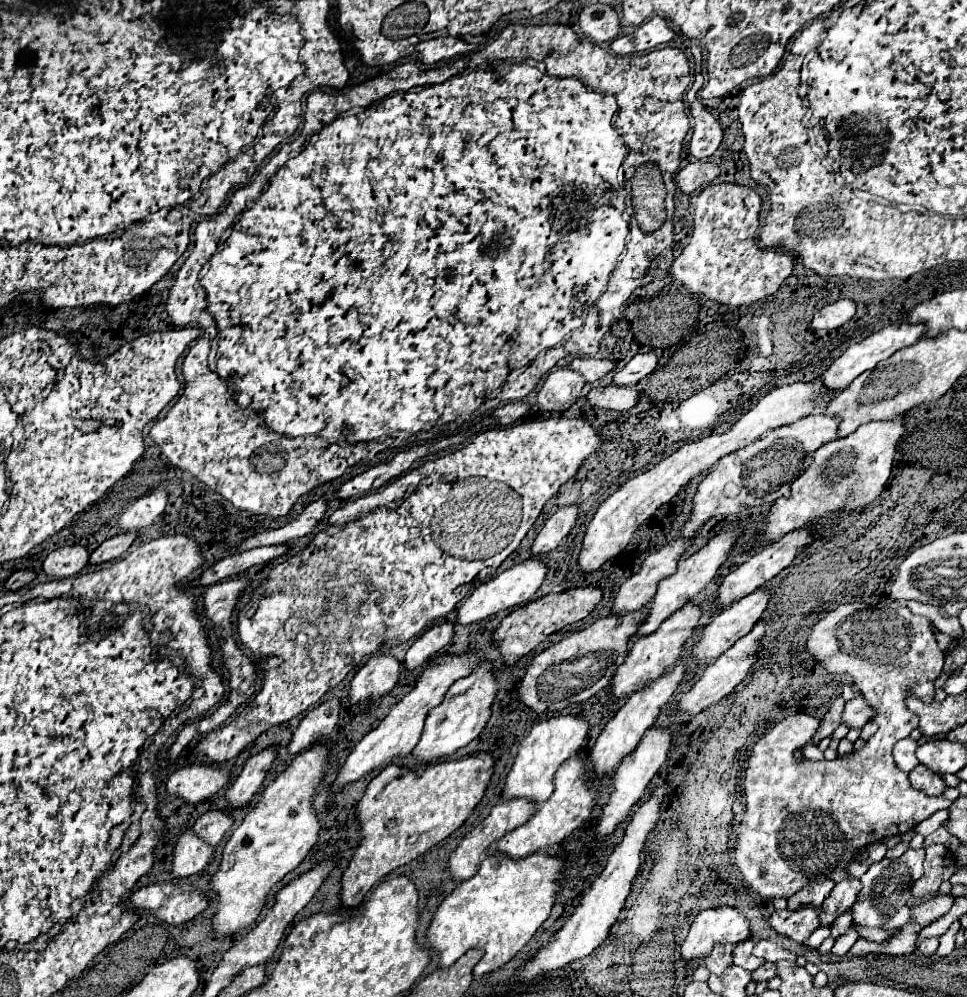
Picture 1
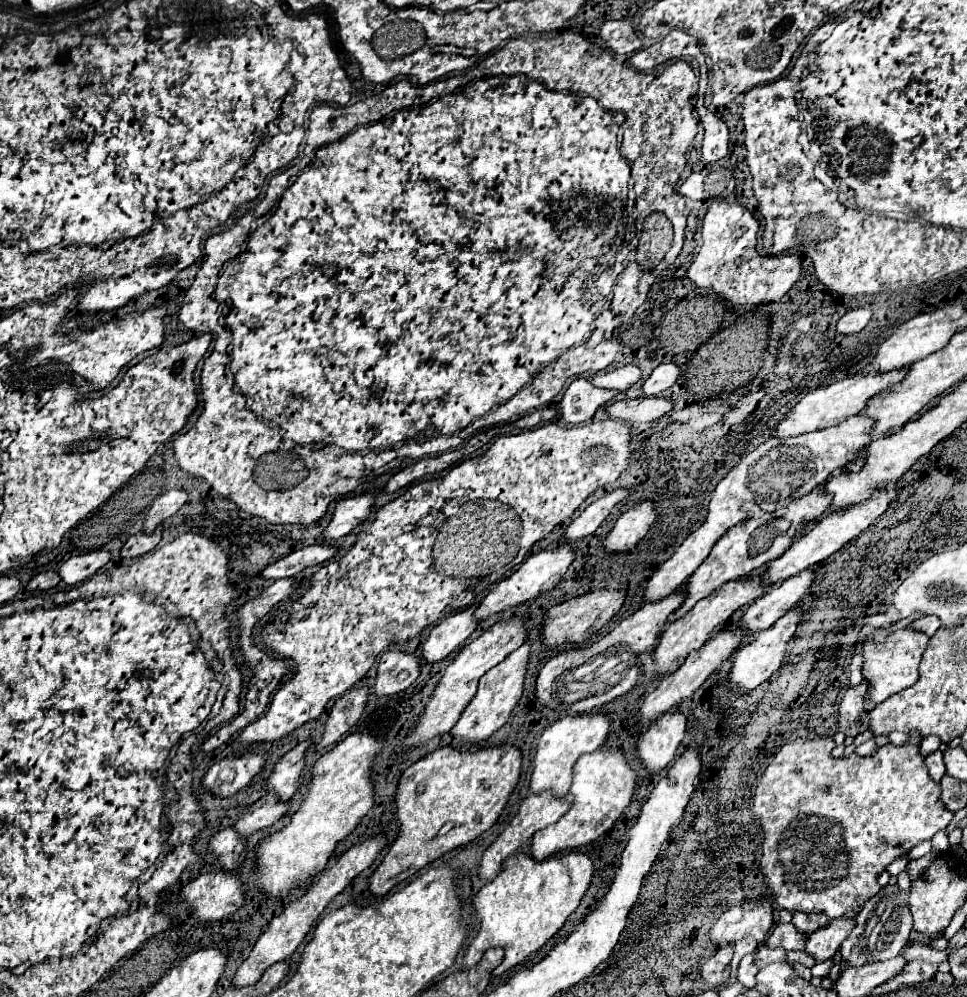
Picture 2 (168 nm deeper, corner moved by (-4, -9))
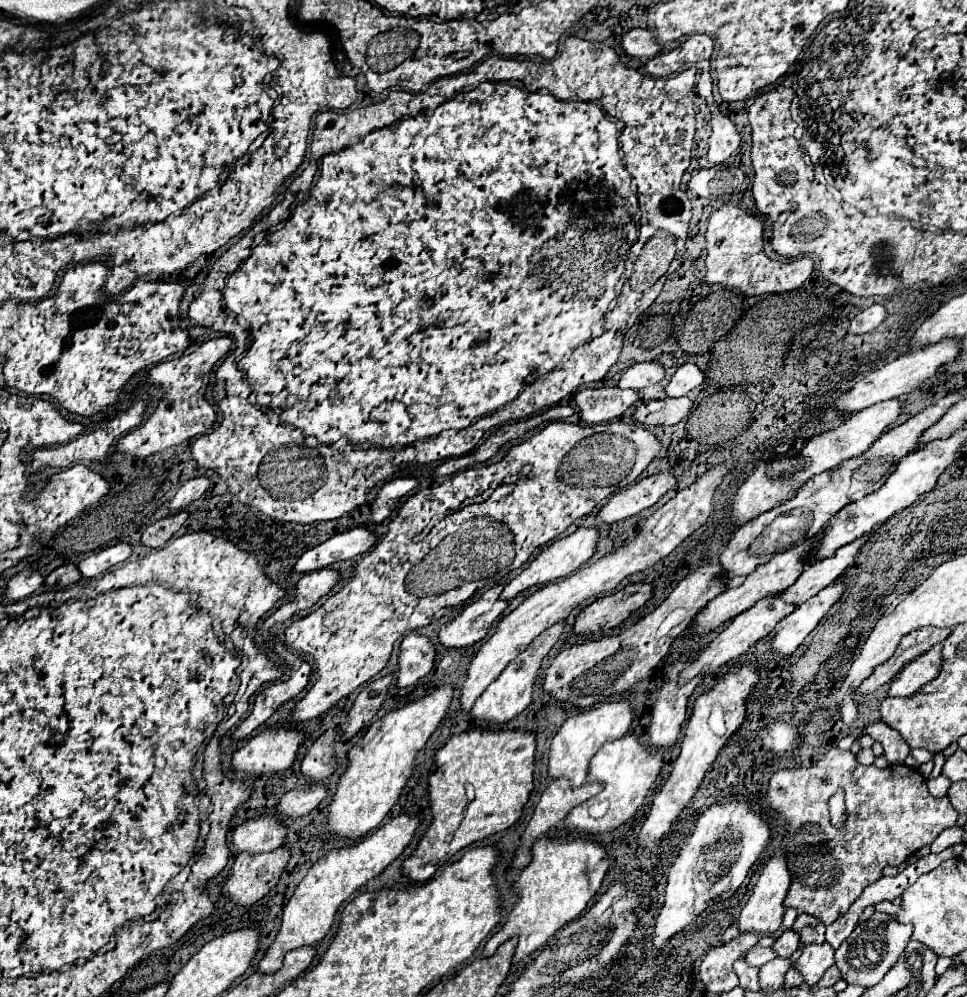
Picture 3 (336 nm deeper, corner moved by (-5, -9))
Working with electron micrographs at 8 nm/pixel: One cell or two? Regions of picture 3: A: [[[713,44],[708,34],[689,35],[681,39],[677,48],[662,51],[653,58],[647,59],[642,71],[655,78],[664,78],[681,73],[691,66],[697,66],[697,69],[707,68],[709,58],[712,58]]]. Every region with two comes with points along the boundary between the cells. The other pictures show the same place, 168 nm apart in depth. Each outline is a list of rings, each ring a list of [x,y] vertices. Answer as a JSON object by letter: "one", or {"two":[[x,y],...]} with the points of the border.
{"A":"one"}

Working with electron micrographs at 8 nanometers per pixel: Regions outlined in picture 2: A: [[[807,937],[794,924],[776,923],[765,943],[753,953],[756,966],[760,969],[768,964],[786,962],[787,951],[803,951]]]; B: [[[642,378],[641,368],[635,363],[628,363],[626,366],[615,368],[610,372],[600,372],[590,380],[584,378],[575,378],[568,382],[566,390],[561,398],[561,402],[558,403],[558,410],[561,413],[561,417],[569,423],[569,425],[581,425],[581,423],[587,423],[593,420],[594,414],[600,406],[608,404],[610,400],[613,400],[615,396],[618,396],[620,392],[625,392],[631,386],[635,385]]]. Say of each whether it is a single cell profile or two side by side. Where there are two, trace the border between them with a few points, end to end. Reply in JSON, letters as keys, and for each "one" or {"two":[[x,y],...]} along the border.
{"A":{"two":[[765,942],[769,947],[775,948],[780,946],[787,950]]},"B":{"two":[[588,380],[598,387],[620,391]]}}

